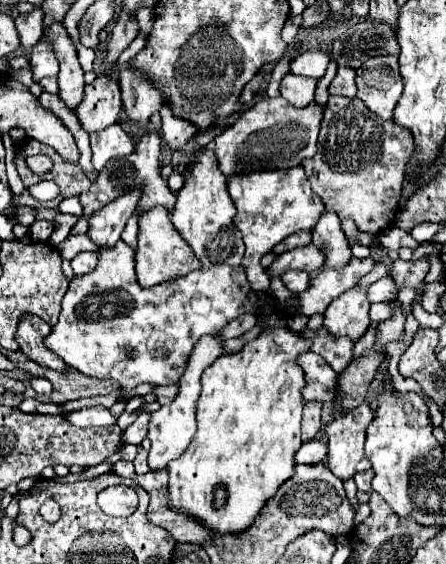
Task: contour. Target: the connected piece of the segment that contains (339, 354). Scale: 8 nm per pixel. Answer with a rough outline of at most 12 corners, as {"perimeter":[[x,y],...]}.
{"perimeter":[[324,327],[304,329],[310,351],[336,373],[352,361],[354,343],[336,339]]}

